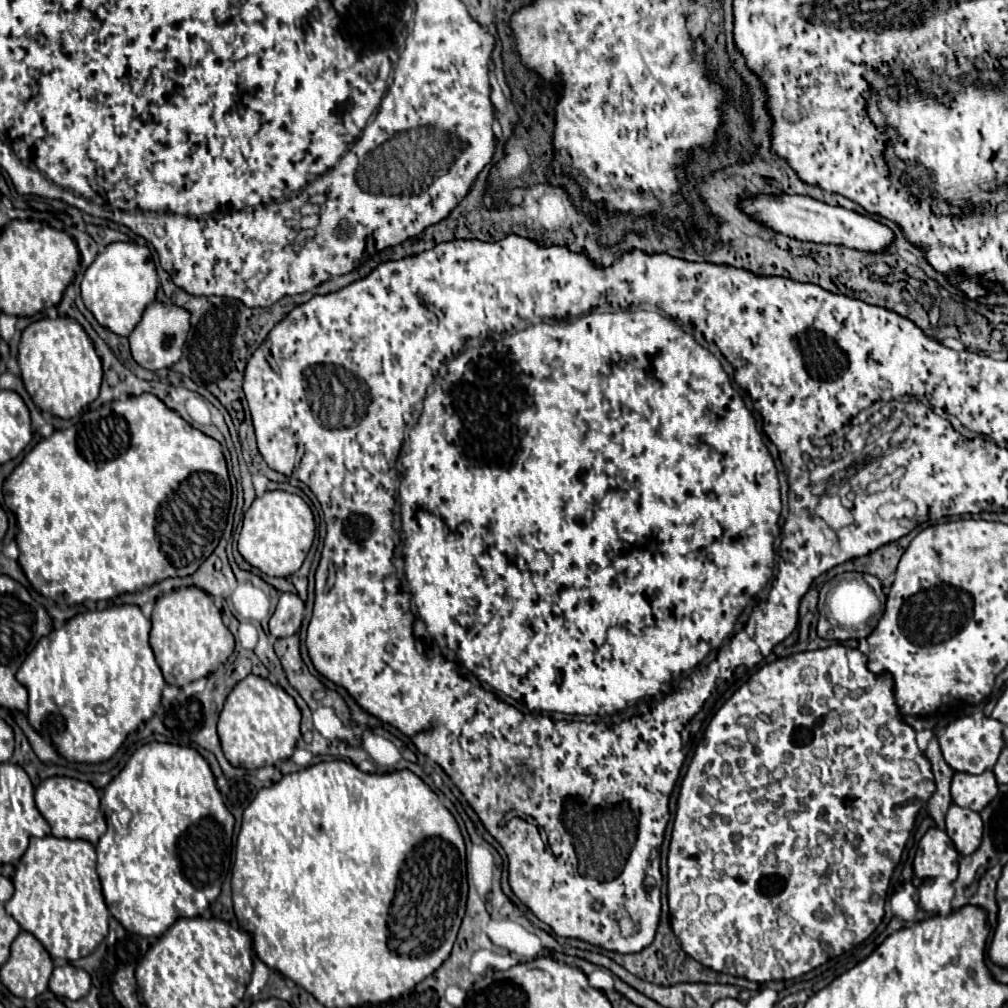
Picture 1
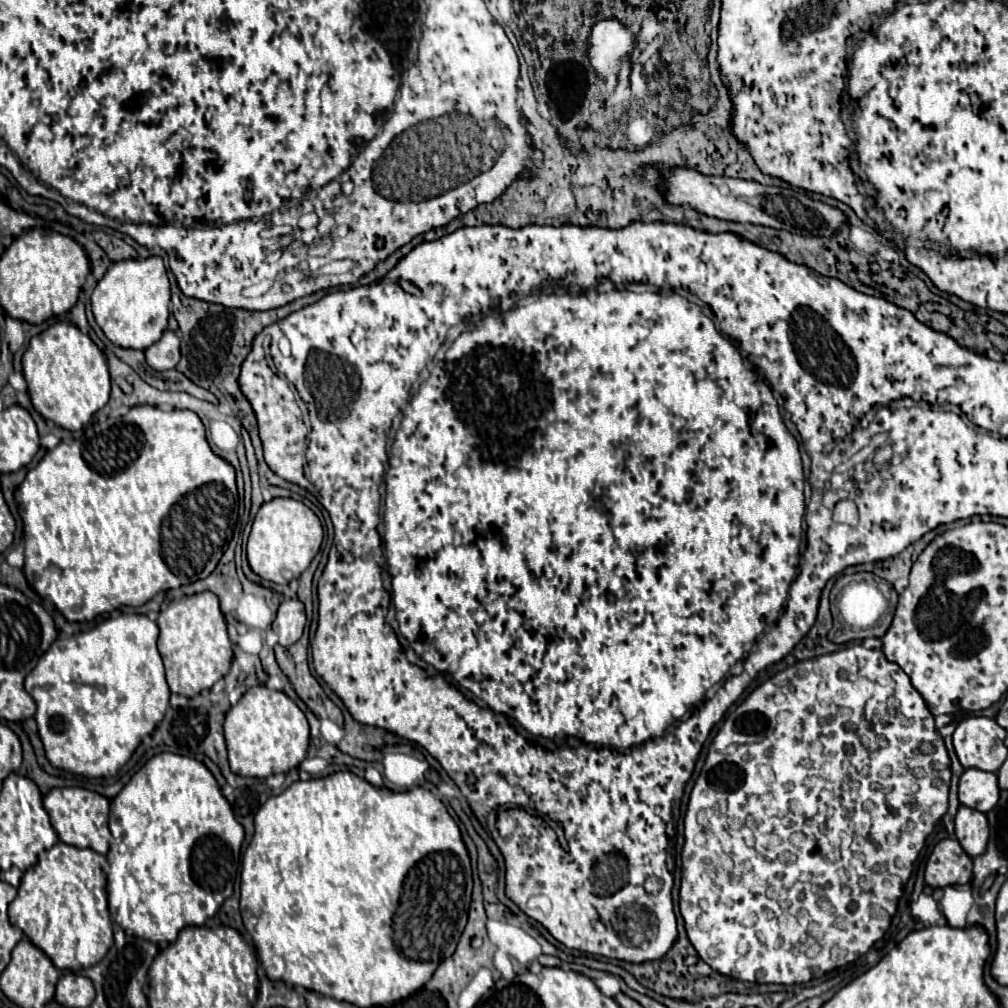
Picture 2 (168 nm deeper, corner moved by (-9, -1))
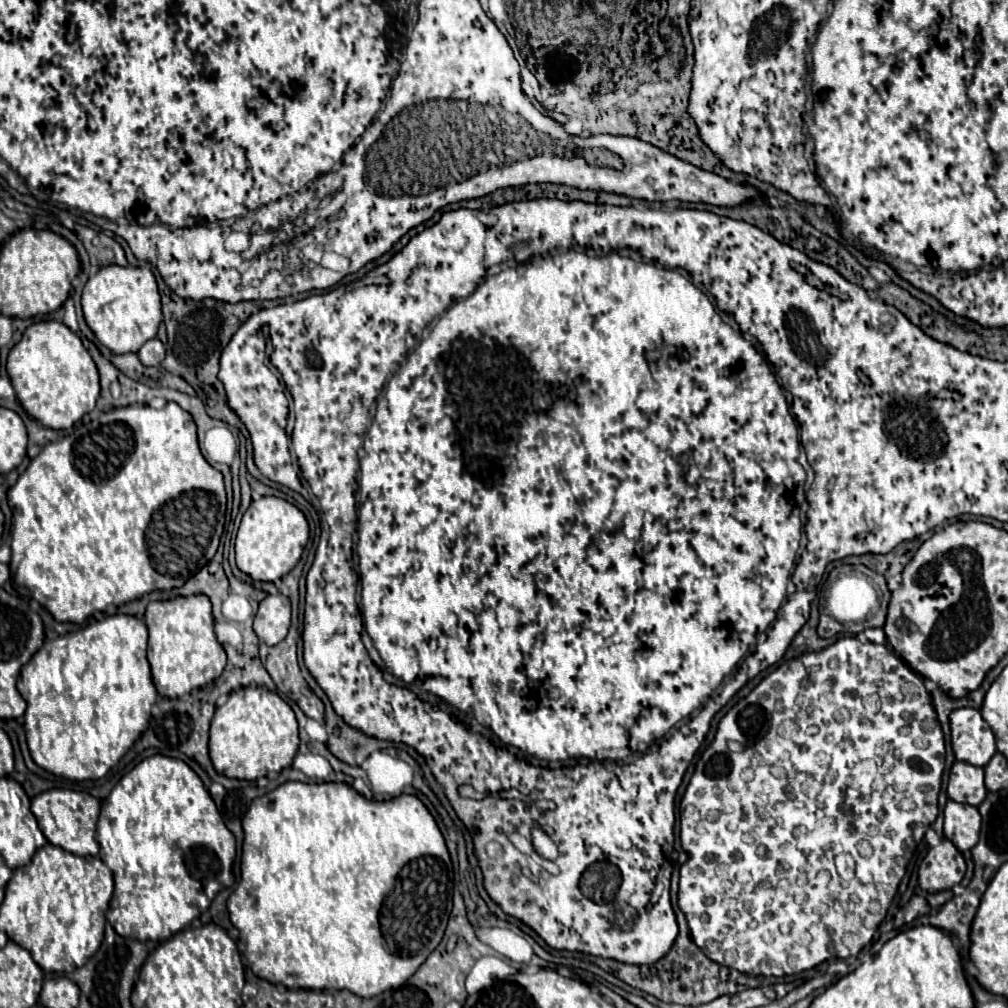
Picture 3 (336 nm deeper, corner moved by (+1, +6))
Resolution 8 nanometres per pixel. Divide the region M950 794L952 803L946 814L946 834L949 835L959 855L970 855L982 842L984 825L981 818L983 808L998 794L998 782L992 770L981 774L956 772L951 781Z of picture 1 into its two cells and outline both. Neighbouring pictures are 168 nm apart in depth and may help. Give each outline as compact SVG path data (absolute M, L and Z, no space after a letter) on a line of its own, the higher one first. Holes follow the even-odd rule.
M992 770L977 775L955 771L950 794L952 803L981 813L998 794L998 782Z
M951 803L946 814L946 834L959 855L970 855L982 842L984 825L980 813Z

